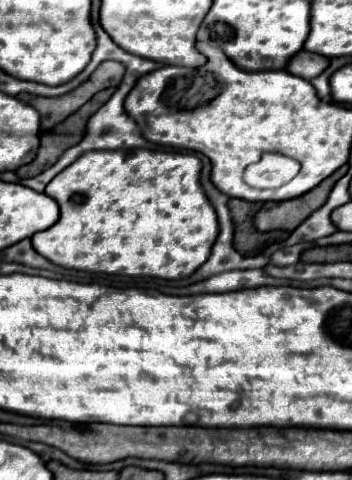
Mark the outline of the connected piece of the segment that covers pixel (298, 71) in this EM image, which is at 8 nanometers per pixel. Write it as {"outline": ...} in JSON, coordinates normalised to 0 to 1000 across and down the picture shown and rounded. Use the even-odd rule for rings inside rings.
{"outline":[[[844,110],[827,123],[815,148],[832,148],[832,156],[855,156],[861,165],[889,165],[889,160],[912,156],[935,140],[935,131],[940,131],[940,123],[929,123],[929,119],[918,123],[918,119],[884,115],[884,110]],[[855,115],[872,115],[872,123],[861,123]]]}

